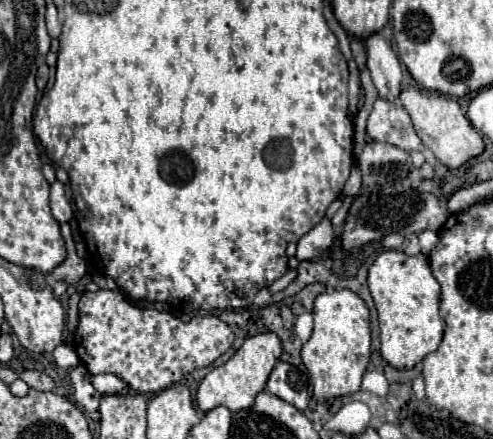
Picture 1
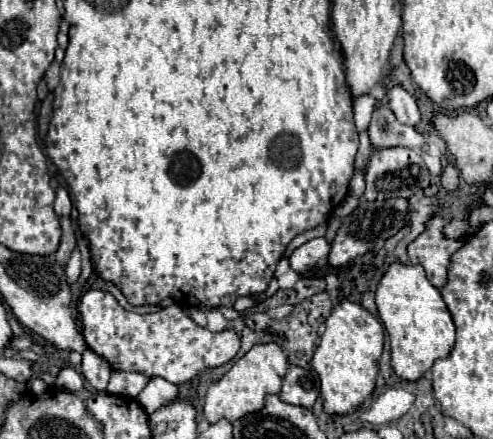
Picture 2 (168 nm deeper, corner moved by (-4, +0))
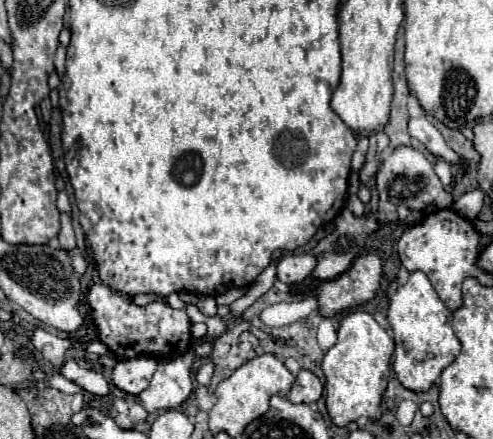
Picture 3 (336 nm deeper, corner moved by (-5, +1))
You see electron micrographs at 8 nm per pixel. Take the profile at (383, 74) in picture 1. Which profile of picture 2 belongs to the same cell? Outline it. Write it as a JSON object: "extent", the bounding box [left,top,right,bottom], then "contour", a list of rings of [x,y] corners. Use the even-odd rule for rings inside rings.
{"extent":[388,85,420,125],"contour":[[[394,85],[388,91],[388,107],[394,111],[398,121],[402,121],[406,125],[418,125],[420,123],[420,111],[418,111],[416,99],[402,85]]]}

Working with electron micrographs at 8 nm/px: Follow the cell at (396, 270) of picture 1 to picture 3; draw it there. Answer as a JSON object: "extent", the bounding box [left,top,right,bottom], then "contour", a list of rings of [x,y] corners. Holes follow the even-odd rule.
{"extent":[387,272,461,392],"contour":[[[413,272],[407,284],[397,288],[393,294],[387,318],[395,338],[393,370],[399,382],[411,392],[427,392],[461,350],[461,344],[451,328],[451,310],[439,300],[429,278],[423,272]]]}

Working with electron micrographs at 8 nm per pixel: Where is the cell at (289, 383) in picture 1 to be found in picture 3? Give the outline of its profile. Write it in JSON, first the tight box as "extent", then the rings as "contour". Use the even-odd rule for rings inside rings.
{"extent":[289,370,323,404],"contour":[[[301,370],[291,392],[289,392],[289,400],[293,404],[301,404],[301,402],[311,404],[311,402],[317,402],[321,398],[321,394],[323,394],[321,380],[313,372]]]}

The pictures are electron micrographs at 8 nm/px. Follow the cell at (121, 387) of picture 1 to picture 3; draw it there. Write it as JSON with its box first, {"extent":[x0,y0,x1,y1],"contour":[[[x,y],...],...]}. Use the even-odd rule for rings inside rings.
{"extent":[111,356,157,394],"contour":[[[137,356],[137,358],[131,358],[131,360],[121,360],[113,368],[111,380],[123,392],[141,394],[149,386],[151,376],[155,372],[155,366],[157,366],[157,362],[153,358],[145,358],[145,356]]]}

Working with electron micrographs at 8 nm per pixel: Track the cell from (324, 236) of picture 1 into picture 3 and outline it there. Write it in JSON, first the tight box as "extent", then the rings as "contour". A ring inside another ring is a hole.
{"extent":[277,254,315,284],"contour":[[[287,254],[277,264],[277,280],[285,284],[303,282],[315,268],[315,256],[311,254]]]}

